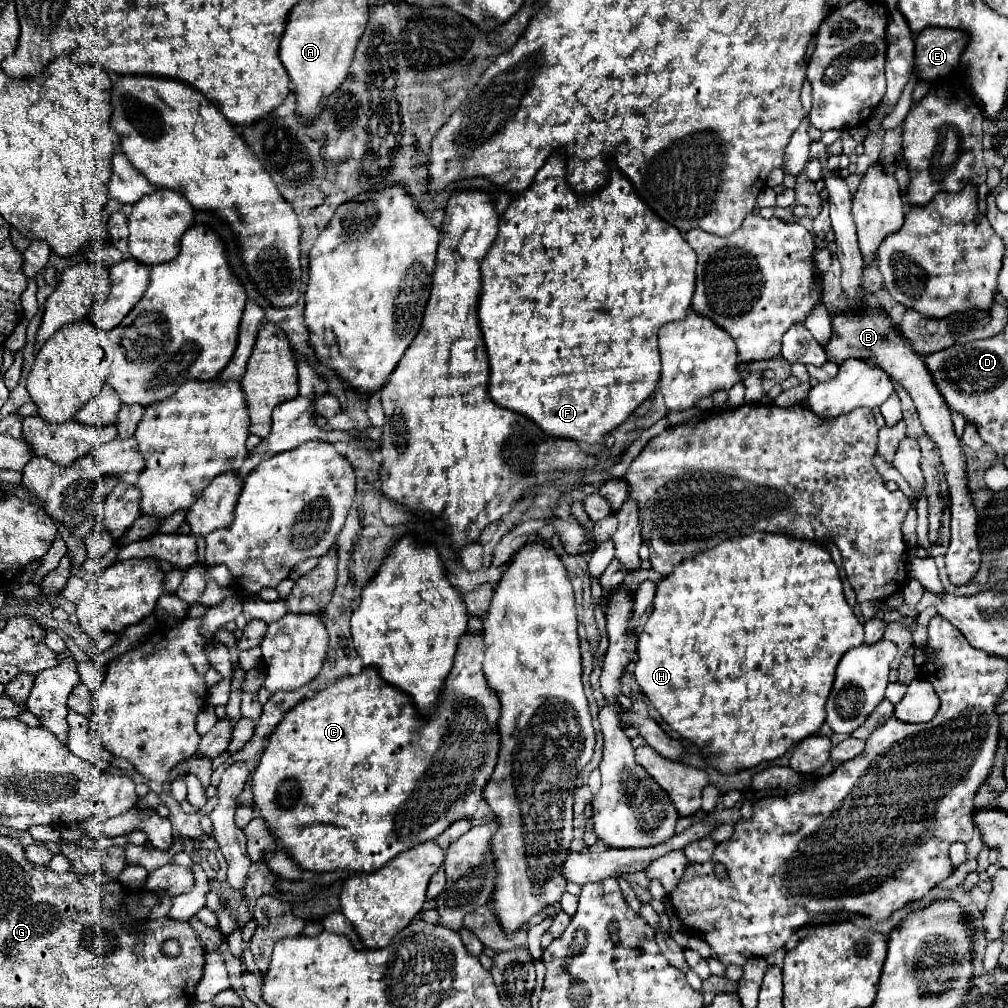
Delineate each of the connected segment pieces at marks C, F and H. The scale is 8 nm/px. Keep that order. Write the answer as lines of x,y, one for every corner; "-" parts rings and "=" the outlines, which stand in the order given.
464,635
458,645
458,653
454,659
452,673
446,679
446,687
442,691
442,701
438,703
436,711
430,715
430,719
420,719
416,715
416,709
412,701
406,701
406,695
398,691
392,685
386,685
376,669
364,669
360,675
338,679
334,685
330,685
324,691
318,691
312,699
306,699
298,703
286,717
280,721
278,729
270,735
270,743
262,753
260,765
252,775
252,793
254,793
254,805
260,813
260,817
266,821
268,829
274,833
274,837
288,849
292,859
306,871
324,873
324,871
336,871
336,869
352,869
358,873
374,873
382,865
386,865
390,859
394,859
398,853
412,849
414,845
420,845
424,841
436,839
448,825
454,821
474,815
478,809
478,803
482,799
482,789
488,783
496,757
498,757
498,731
496,723
500,717
498,709
498,697
490,693
490,687
486,685
484,673
482,673
482,659
484,659
484,645
482,635
=
556,151
548,157
544,167
536,173
534,183
518,193
506,213
500,219
500,231
490,247
488,255
482,261
482,291
478,299
478,321
484,335
484,345
490,361
490,381
488,393
492,401
504,409
522,413
530,417
544,433
574,439
582,443
596,443
606,433
624,423
638,405
642,405
656,389
660,381
660,355
658,355
658,329
670,321
680,321
688,315
688,307
694,295
694,271
696,271
696,253
690,249
684,235
674,229
670,223
662,221
630,187
630,181
620,173
612,171
610,183
600,191
600,195
582,195
578,197
566,183
566,155
=
760,533
760,539
736,537
714,549
706,549
696,559
676,565
676,569
658,583
654,611
648,617
644,631
640,633
640,639
638,639
638,663
636,663
634,673
636,673
636,681
642,693
648,697
654,709
662,715
662,719
682,739
692,741
702,753
702,757
706,757
714,769
718,769
724,775
730,775
742,769
752,769
764,761
778,759
792,745
800,743
806,735
818,733
818,729
826,721
824,705
834,683
836,665
846,651
862,643
864,643
864,627
858,623
854,611
848,607
844,599
842,581
838,577
838,567
832,563
828,551
818,543
798,541
786,535

